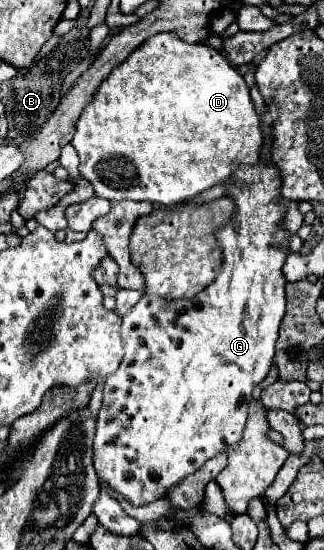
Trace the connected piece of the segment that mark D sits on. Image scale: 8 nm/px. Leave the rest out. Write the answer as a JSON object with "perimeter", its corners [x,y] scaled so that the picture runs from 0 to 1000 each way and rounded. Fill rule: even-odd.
{"perimeter":[[[488,60],[463,71],[451,71],[426,89],[414,89],[302,155],[284,180],[259,191],[259,198],[247,205],[222,264],[235,267],[235,275],[247,282],[247,318],[278,329],[278,336],[290,340],[290,351],[302,358],[321,358],[333,365],[377,365],[377,362],[463,365],[463,369],[494,369],[506,376],[537,376],[537,373],[562,373],[568,365],[605,358],[611,351],[698,329],[710,322],[716,307],[735,296],[790,296],[796,293],[796,275],[802,275],[802,264],[809,264],[809,242],[802,242],[796,224],[802,224],[802,213],[784,198],[784,187],[772,180],[772,162],[765,162],[753,140],[722,122],[710,122],[710,115],[698,107],[685,107],[685,100],[660,85],[648,85],[636,78],[586,82],[586,78],[562,75],[543,60]]]}

